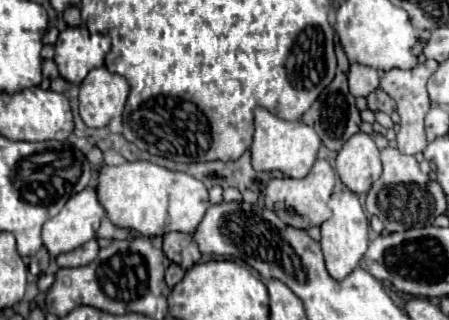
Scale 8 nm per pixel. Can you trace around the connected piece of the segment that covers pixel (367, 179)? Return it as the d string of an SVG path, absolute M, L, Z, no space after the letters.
M358 132L342 146L342 150L336 156L334 168L340 180L352 192L368 192L372 182L376 182L382 174L380 150L368 134Z

